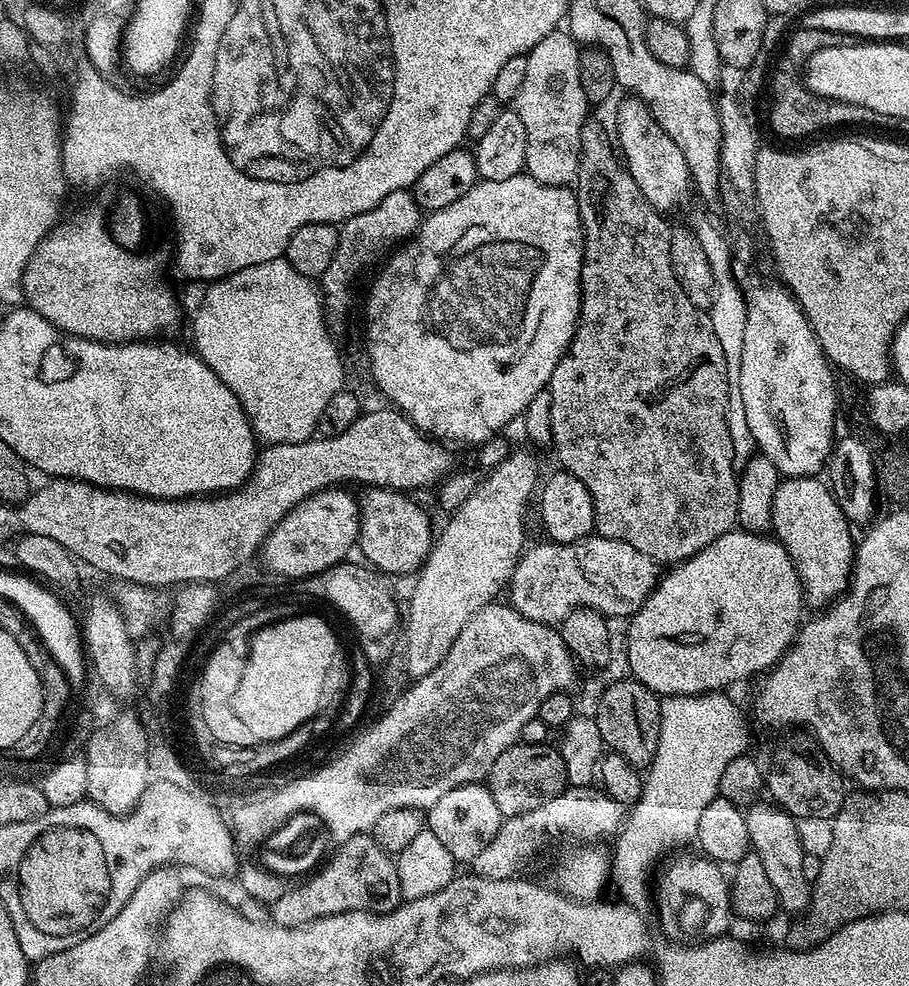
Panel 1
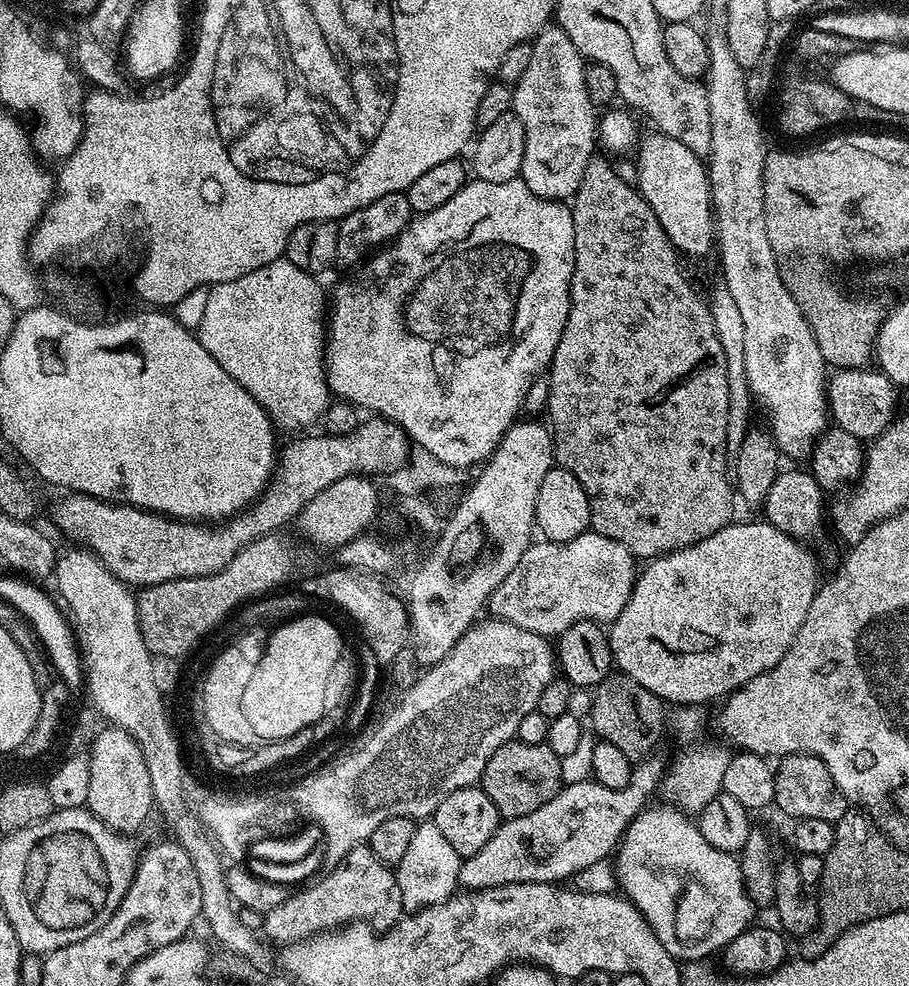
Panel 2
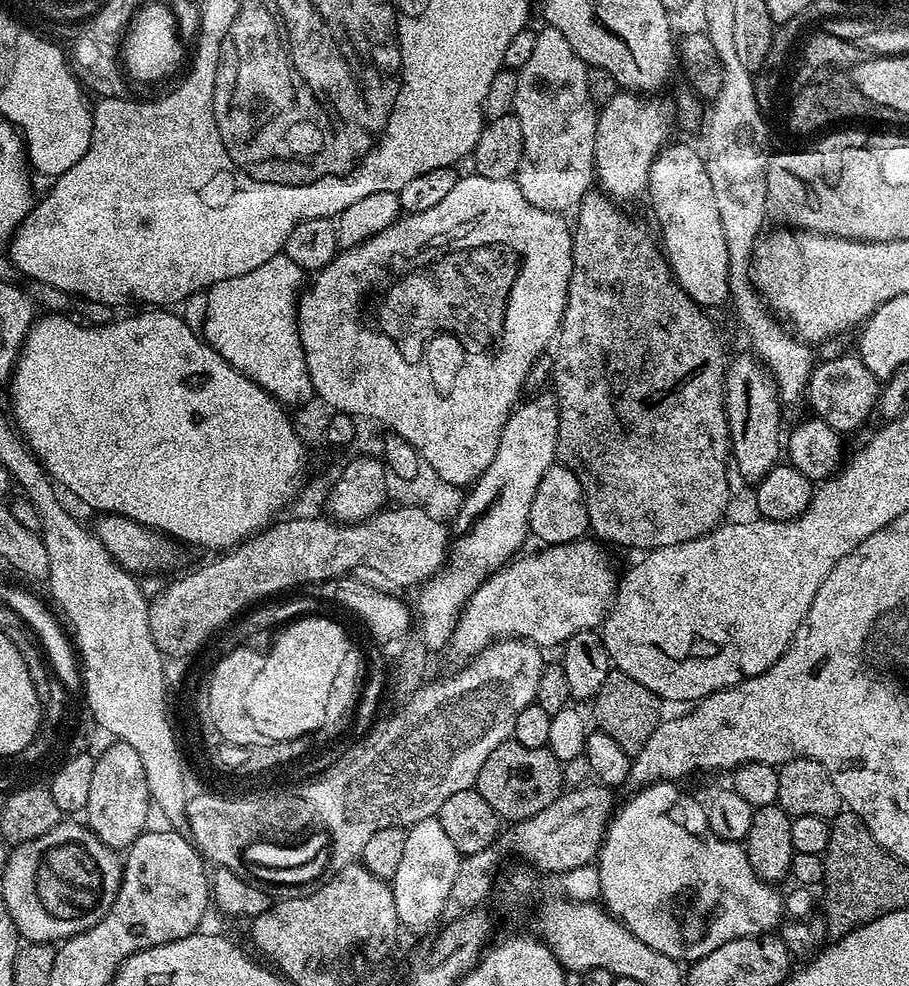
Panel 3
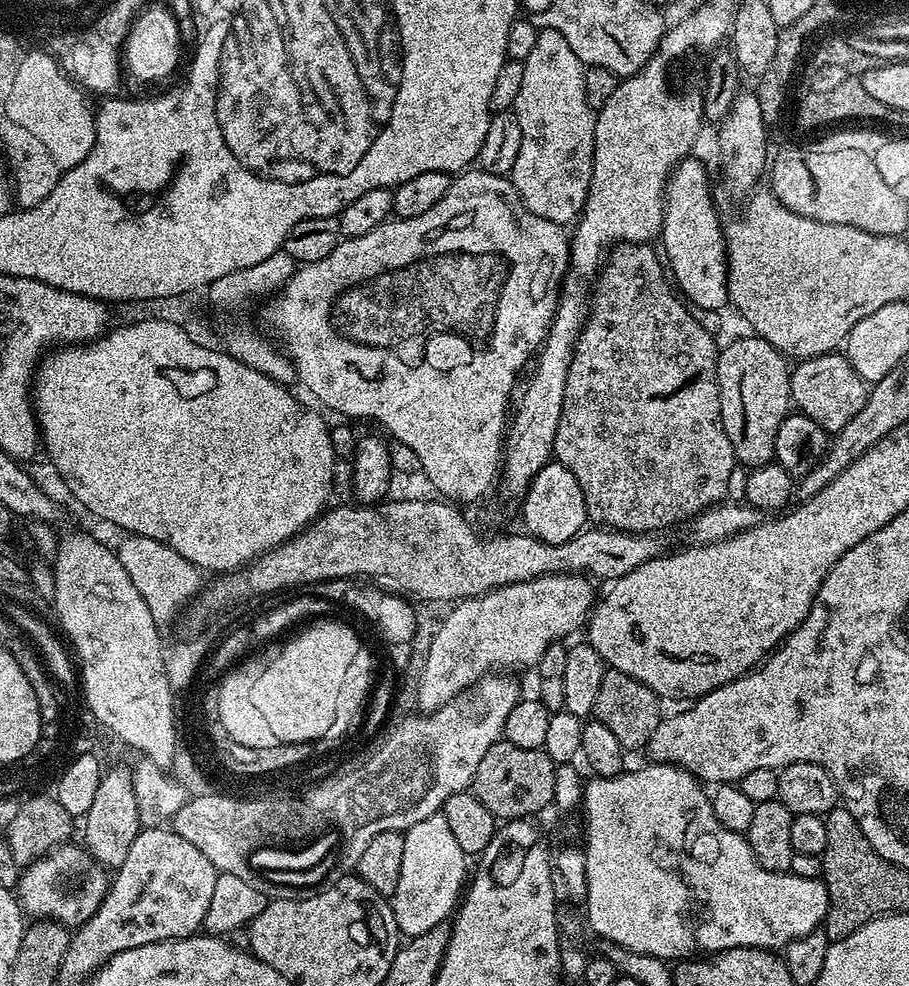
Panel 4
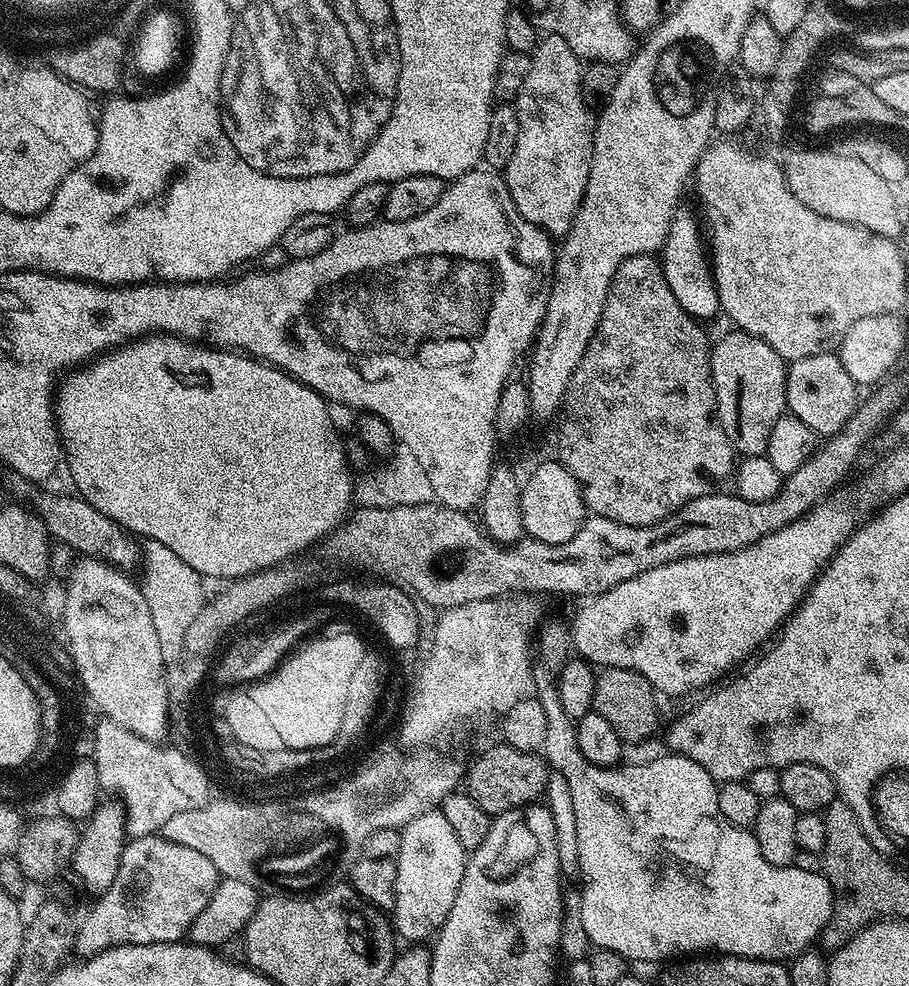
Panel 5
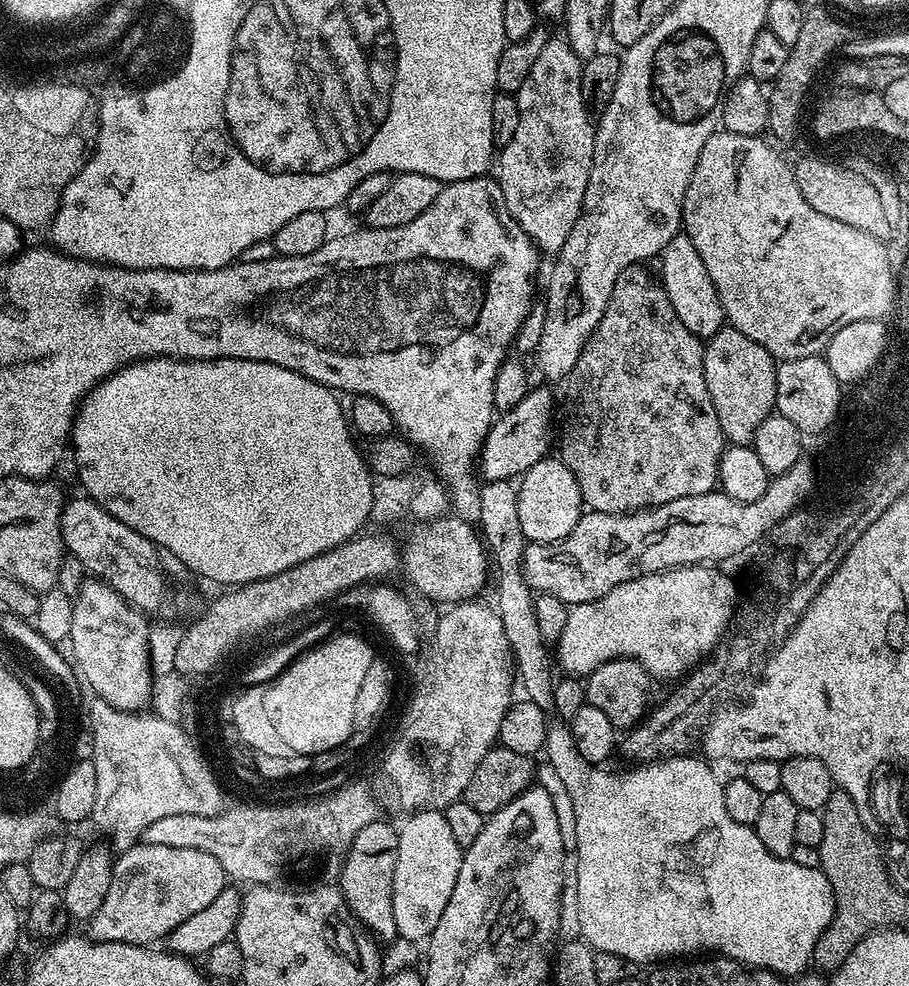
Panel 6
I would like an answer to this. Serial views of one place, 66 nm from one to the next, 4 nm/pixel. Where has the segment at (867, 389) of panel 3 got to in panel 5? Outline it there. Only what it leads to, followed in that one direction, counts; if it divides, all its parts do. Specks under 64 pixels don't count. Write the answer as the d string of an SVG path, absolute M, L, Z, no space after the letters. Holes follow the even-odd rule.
M832 350L810 354L810 358L791 361L787 369L787 411L806 422L806 426L810 426L810 430L814 430L817 437L825 438L842 431L858 405L858 385L854 378L850 378L850 374L846 374L846 368L842 366L839 355Z

